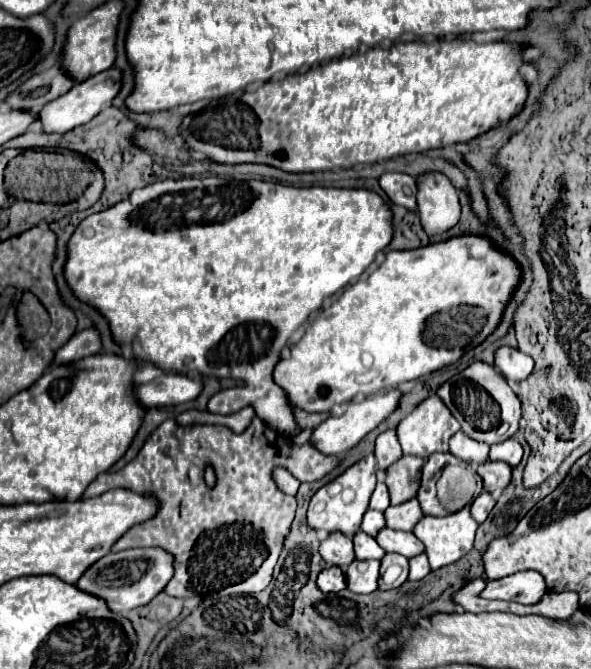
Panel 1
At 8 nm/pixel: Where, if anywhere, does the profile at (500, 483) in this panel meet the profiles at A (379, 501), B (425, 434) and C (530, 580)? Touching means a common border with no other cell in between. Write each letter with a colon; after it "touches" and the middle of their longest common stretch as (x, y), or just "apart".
A: apart
B: apart
C: apart

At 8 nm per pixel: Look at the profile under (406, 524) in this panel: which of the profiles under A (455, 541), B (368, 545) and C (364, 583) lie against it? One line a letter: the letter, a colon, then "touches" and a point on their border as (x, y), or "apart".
A: touches (417, 523)
B: apart
C: apart

